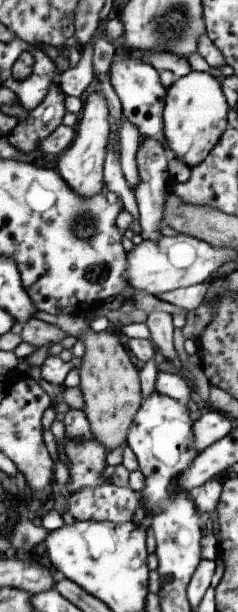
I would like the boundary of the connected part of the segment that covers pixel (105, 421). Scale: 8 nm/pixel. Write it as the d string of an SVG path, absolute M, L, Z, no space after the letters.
M36 311L34 318L49 324L54 324L65 333L80 340L84 346L79 371L79 384L77 388L83 397L82 410L89 423L93 436L108 451L118 447L125 440L130 422L140 407L142 397L138 383L136 366L130 361L129 352L118 340L118 332L112 327L94 330L90 327L86 317L73 315L50 315L45 311Z

